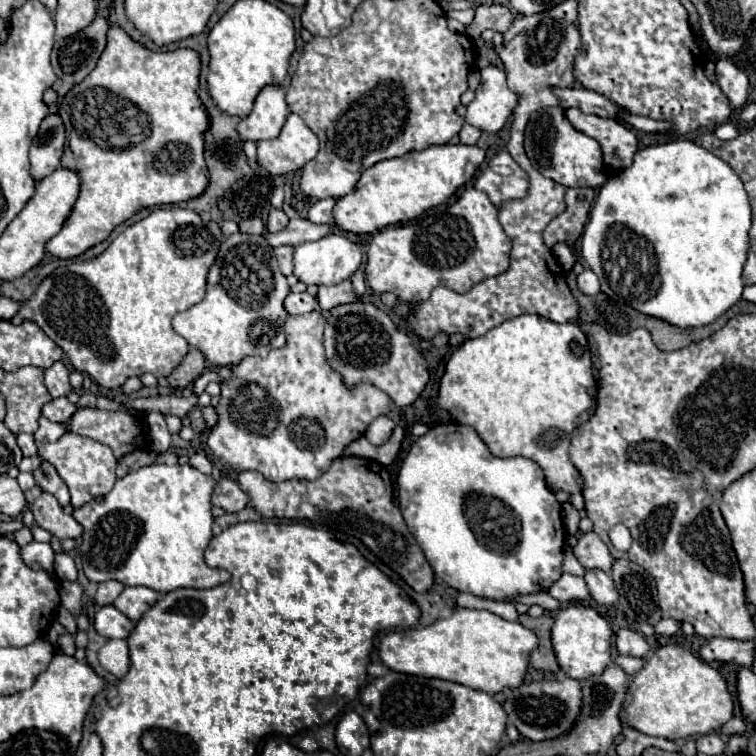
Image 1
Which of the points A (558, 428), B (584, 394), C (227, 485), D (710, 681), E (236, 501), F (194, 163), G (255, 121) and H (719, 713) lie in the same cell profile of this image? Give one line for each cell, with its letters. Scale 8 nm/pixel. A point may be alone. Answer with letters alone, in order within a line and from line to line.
A B
C E
D H
F
G

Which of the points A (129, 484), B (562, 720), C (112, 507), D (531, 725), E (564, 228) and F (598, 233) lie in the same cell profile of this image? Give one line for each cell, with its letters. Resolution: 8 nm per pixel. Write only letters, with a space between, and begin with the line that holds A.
A C
B D
E
F

